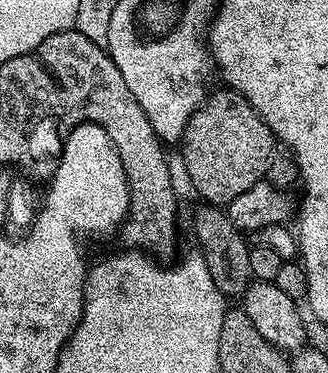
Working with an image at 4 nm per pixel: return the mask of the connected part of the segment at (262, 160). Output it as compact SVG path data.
M223 90L192 112L182 136L184 167L197 193L216 205L231 203L234 197L261 182L278 151L276 136L255 107L237 91Z

